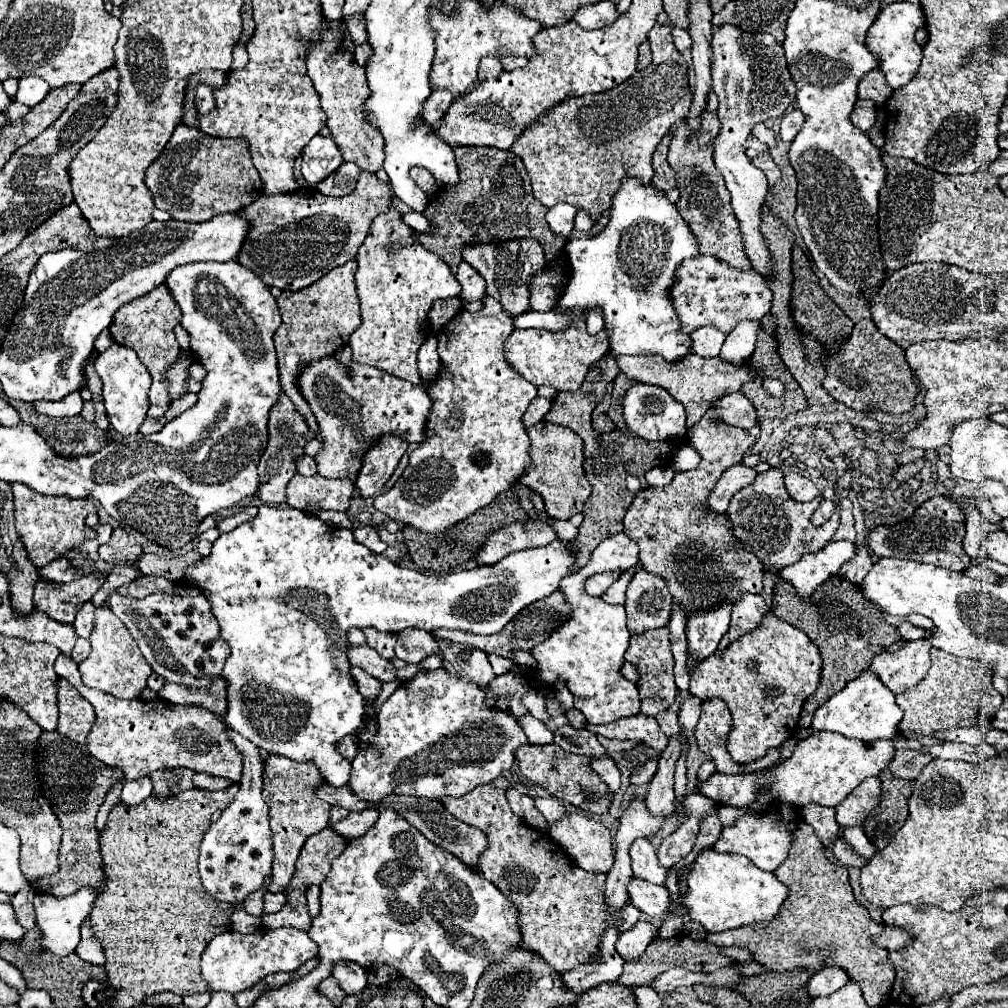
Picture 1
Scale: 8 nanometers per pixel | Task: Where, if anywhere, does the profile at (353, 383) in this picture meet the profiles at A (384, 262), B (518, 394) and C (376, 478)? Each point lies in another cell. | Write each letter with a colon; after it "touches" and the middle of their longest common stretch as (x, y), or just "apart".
A: touches (387, 372)
B: touches (429, 412)
C: touches (374, 442)

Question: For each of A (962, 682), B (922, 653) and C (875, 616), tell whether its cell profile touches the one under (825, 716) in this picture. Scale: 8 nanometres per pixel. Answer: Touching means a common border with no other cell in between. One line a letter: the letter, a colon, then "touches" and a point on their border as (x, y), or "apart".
A: touches (902, 713)
B: touches (881, 680)
C: touches (834, 694)

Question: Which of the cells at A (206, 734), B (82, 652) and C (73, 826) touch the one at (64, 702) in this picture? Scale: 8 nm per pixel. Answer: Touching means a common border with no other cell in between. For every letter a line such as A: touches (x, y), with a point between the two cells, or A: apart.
A: touches (85, 700)
B: apart
C: touches (69, 738)

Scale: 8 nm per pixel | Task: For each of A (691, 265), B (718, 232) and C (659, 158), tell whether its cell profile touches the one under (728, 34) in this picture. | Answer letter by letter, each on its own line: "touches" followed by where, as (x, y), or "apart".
A: touches (757, 272)
B: touches (734, 213)
C: apart

